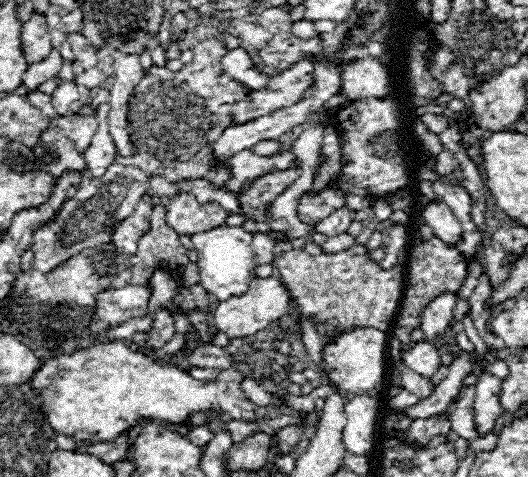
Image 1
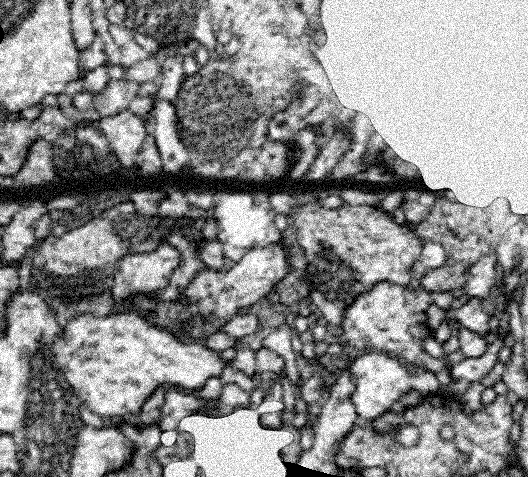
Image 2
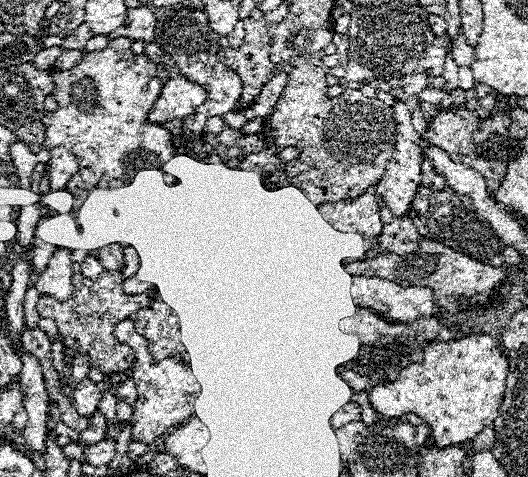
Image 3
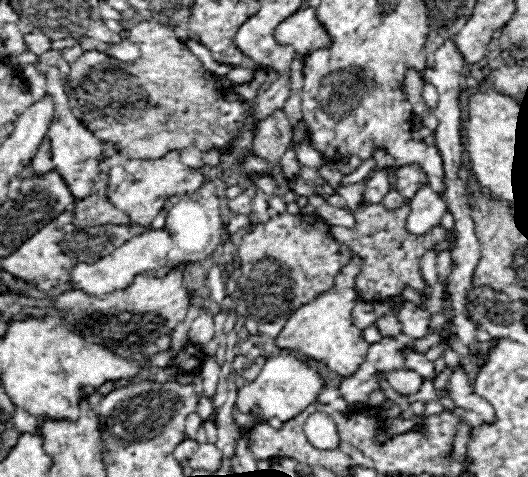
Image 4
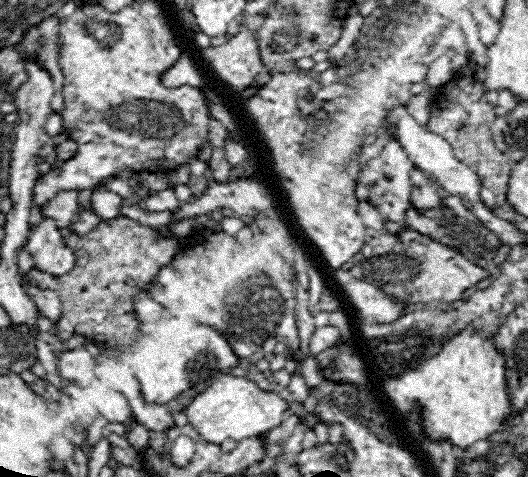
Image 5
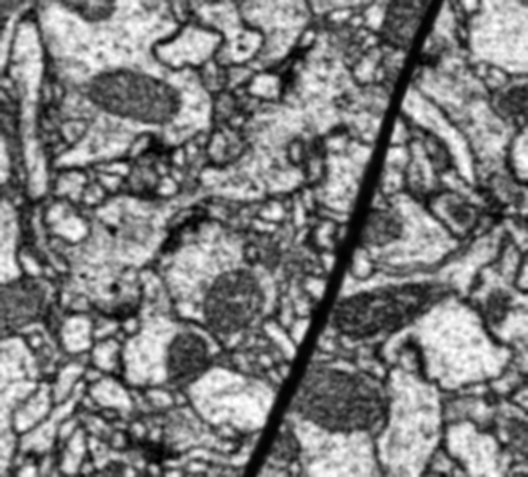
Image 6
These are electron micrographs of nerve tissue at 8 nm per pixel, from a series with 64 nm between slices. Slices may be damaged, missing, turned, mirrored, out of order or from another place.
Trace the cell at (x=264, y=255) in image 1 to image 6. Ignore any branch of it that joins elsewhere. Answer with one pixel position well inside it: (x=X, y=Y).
(x=272, y=211)

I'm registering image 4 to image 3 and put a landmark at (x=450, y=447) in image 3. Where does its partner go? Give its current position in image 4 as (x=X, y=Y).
(x=66, y=426)

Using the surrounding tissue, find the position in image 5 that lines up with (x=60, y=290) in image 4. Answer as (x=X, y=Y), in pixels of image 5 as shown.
(x=433, y=309)

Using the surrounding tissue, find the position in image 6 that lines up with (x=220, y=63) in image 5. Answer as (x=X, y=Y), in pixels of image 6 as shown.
(x=269, y=14)

